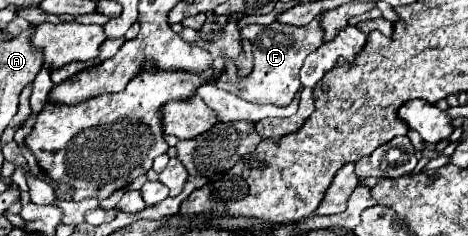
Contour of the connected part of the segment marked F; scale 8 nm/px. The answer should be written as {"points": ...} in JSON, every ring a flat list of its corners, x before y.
{"points":[[278,21,268,27,246,25,242,27,242,37,252,41,254,47,254,69,250,77,238,81,234,65,230,65,230,69,226,69,226,73,216,81,216,85,250,103,272,103,278,107,286,107,302,87,302,83,298,81,298,73,304,59,322,45,322,29,318,27,318,21,312,21,306,27,292,27]]}

